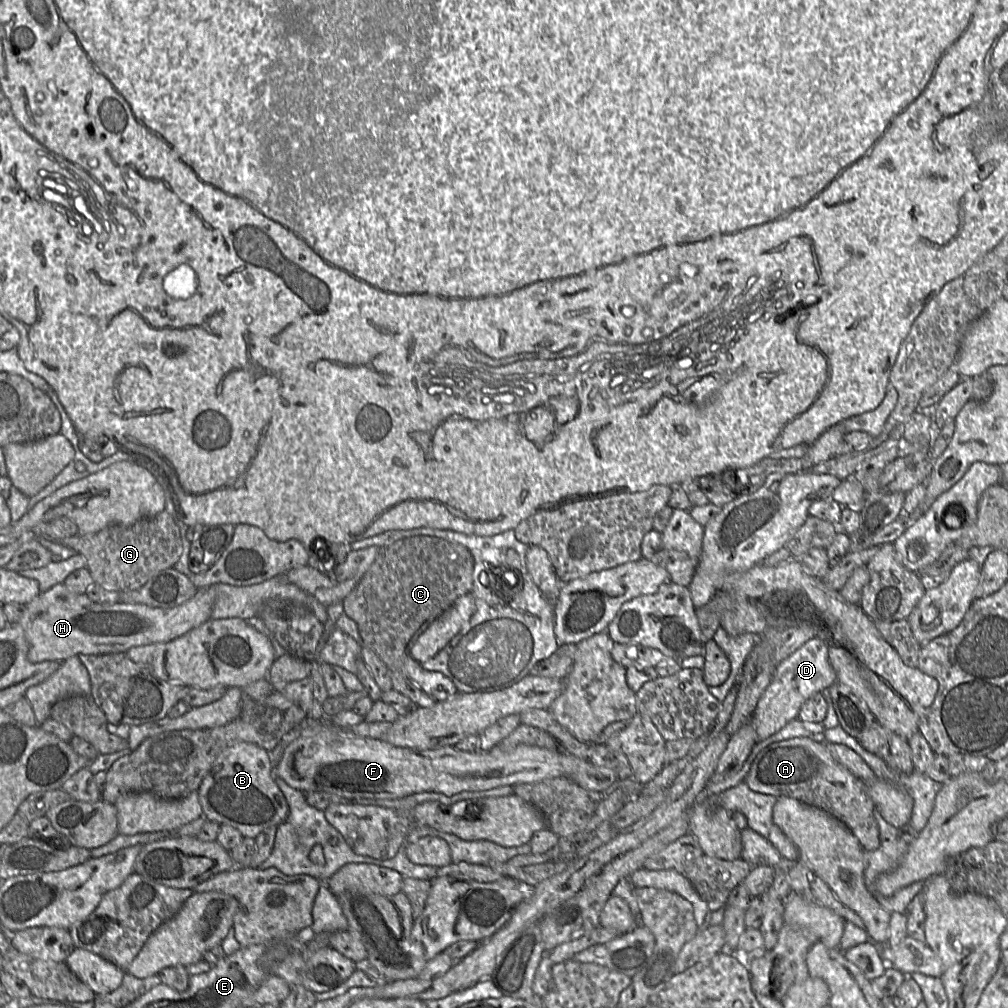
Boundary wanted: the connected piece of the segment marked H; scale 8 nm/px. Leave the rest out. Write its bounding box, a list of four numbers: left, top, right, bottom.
[18,583,214,662]

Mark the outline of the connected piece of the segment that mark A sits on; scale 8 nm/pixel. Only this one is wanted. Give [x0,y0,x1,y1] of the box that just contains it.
[743,737,880,852]

